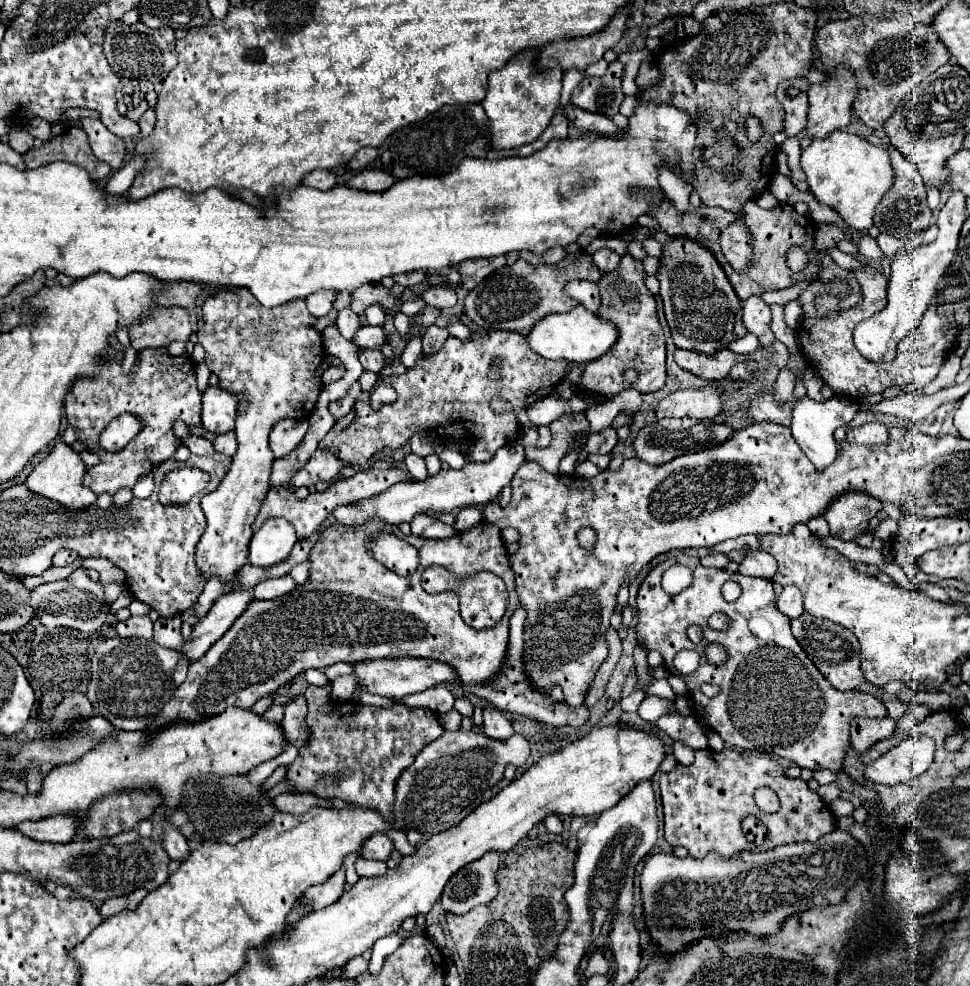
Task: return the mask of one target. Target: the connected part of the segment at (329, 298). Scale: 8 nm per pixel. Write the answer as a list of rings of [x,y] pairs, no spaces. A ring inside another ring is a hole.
[[[316,292],[306,298],[306,306],[312,312],[312,316],[326,316],[332,310],[336,294],[334,292]]]

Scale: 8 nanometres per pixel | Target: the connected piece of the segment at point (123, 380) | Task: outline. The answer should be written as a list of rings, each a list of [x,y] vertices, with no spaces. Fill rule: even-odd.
[[[146,348],[138,354],[138,362],[134,364],[130,374],[122,374],[122,368],[118,362],[114,360],[104,360],[102,362],[102,370],[96,378],[80,378],[74,382],[72,390],[66,396],[66,418],[68,424],[72,424],[76,428],[76,436],[82,444],[88,446],[88,452],[98,454],[100,456],[100,464],[88,468],[88,472],[84,474],[84,486],[92,488],[92,492],[96,492],[96,496],[100,494],[116,494],[122,488],[134,488],[134,484],[144,478],[150,476],[152,468],[158,466],[160,462],[172,458],[178,450],[178,446],[182,444],[182,440],[174,434],[174,422],[182,420],[186,426],[198,426],[200,424],[200,390],[196,386],[196,366],[188,356],[170,356],[166,352],[166,348]],[[130,412],[134,414],[140,422],[142,428],[140,432],[132,438],[132,442],[128,442],[118,454],[108,454],[102,452],[98,448],[98,436],[104,430],[104,426],[114,420],[116,416]]]

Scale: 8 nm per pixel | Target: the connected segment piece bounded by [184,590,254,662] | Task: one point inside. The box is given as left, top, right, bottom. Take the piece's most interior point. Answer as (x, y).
(228, 607)

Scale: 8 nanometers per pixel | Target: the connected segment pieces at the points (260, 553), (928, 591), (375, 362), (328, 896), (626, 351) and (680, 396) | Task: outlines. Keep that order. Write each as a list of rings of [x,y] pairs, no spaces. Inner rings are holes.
[[[284,518],[266,520],[262,528],[252,534],[252,540],[248,544],[248,564],[262,568],[274,566],[290,554],[294,544],[296,532],[288,520]]]
[[[921,583],[920,589],[927,596],[934,598],[934,600],[940,600],[941,602],[952,602],[952,599],[939,585],[935,585],[932,583]]]
[[[362,350],[360,352],[360,362],[364,366],[364,370],[372,370],[372,372],[380,372],[384,368],[384,356],[380,350]]]
[[[340,868],[336,874],[332,874],[324,884],[318,884],[318,886],[312,886],[304,892],[304,896],[300,898],[300,908],[304,908],[306,914],[310,912],[316,912],[316,910],[324,910],[326,906],[334,904],[342,890],[344,890],[344,868]]]
[[[626,254],[622,256],[618,268],[604,274],[602,280],[598,282],[602,304],[596,314],[600,320],[608,320],[618,328],[618,340],[604,356],[592,362],[586,362],[582,366],[580,380],[576,382],[576,388],[580,394],[606,400],[624,388],[634,388],[640,394],[658,392],[660,388],[664,388],[666,384],[666,340],[664,340],[664,332],[658,320],[656,300],[642,280],[644,280],[642,262]],[[624,368],[636,368],[640,372],[638,382],[634,384],[624,382],[622,380]]]
[[[710,388],[702,390],[678,390],[666,398],[660,400],[656,406],[656,418],[698,418],[698,420],[710,420],[720,412],[720,396],[714,394]]]

